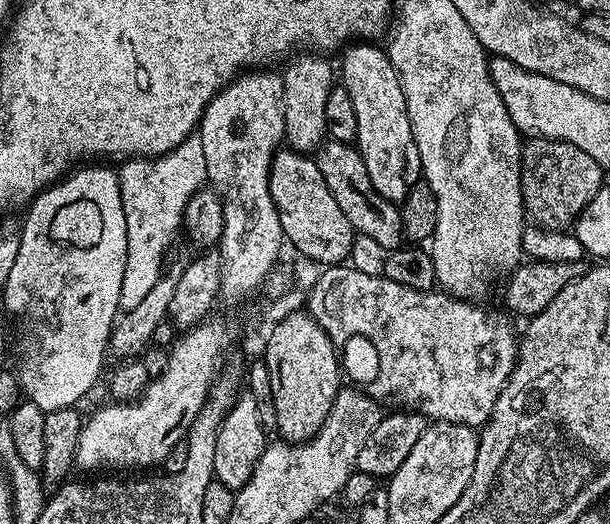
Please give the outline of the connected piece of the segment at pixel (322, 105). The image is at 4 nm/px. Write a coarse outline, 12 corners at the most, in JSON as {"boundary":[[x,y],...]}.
{"boundary":[[305,51],[284,66],[285,141],[306,155],[327,137],[328,56]]}

